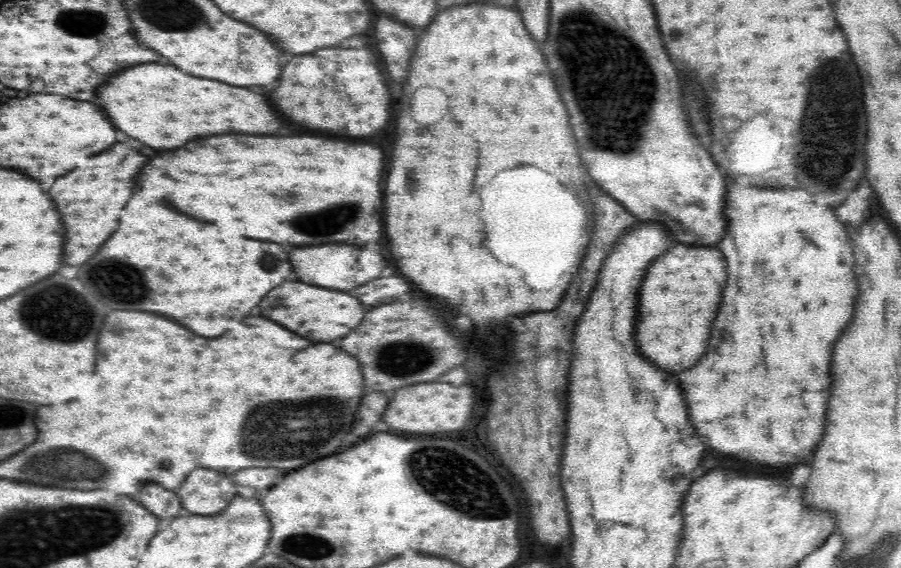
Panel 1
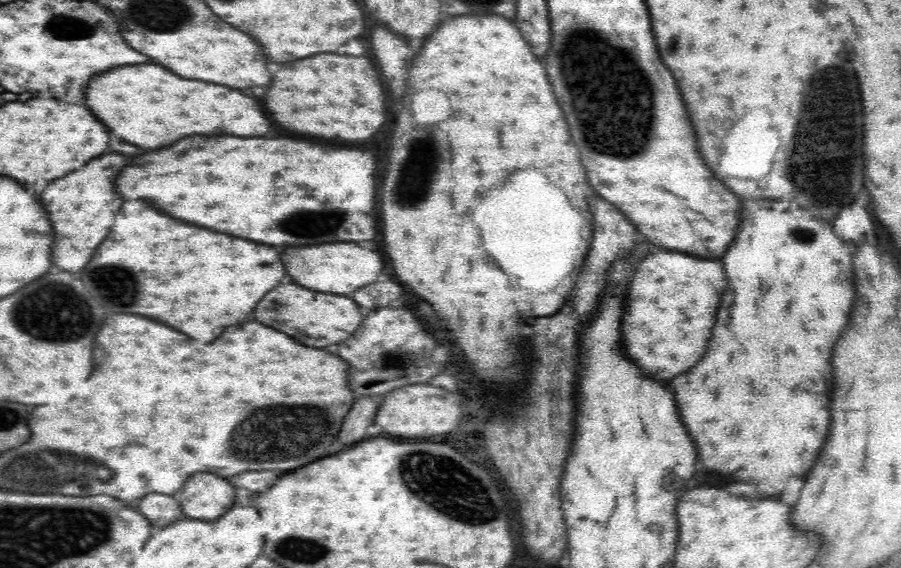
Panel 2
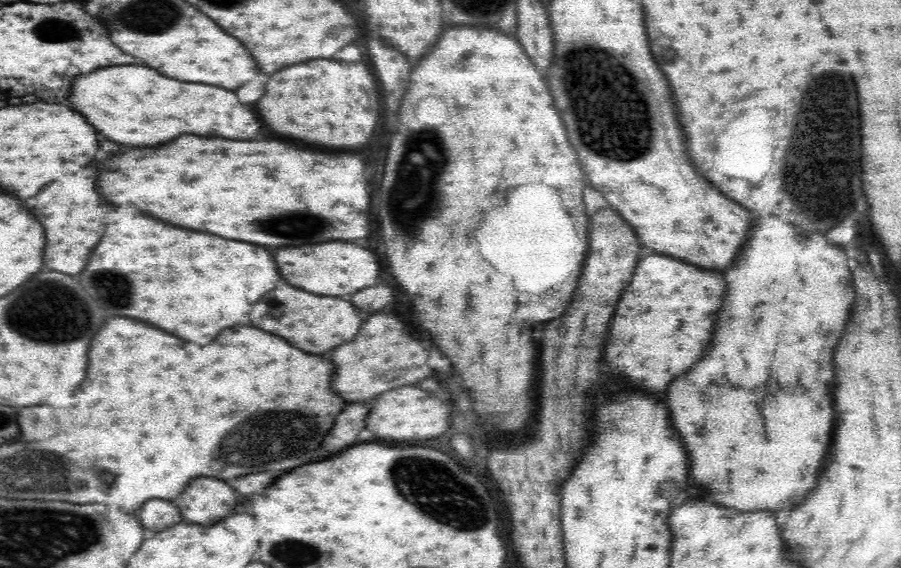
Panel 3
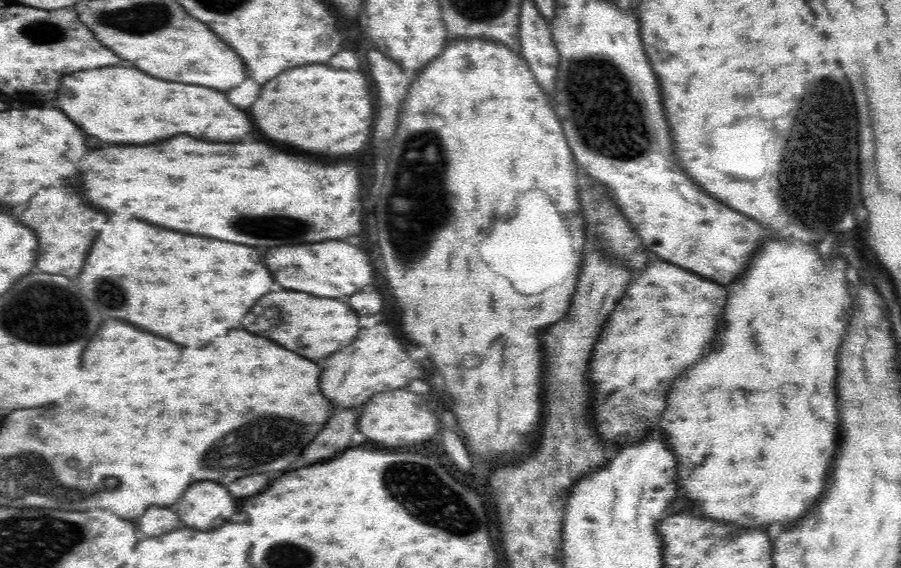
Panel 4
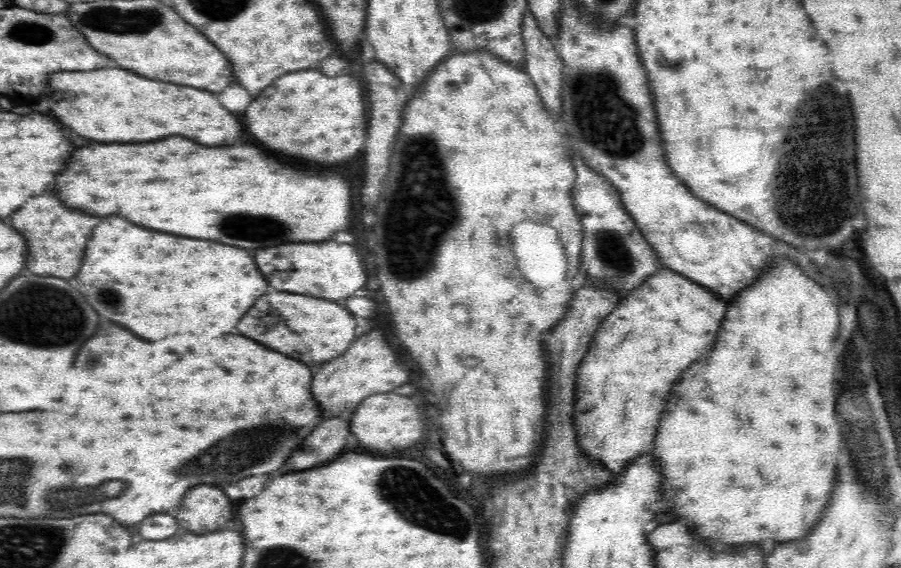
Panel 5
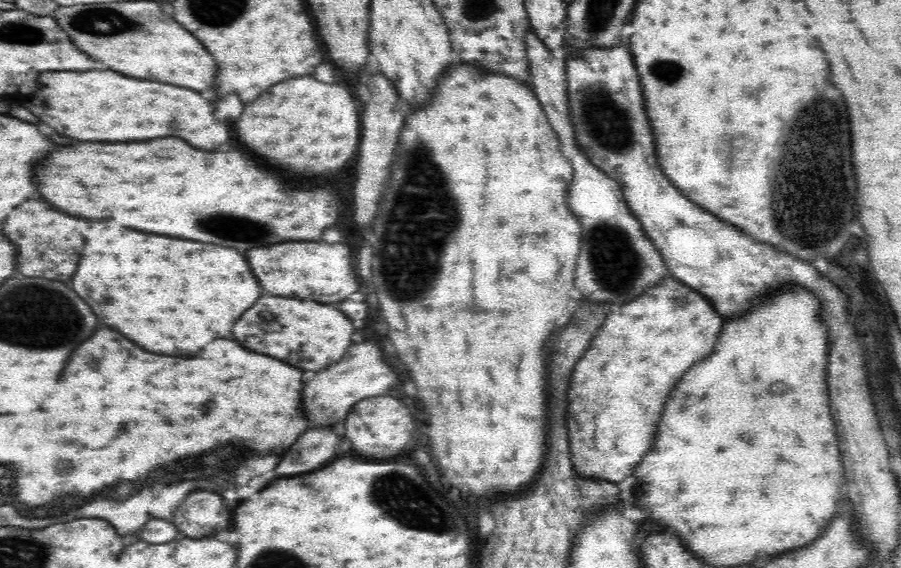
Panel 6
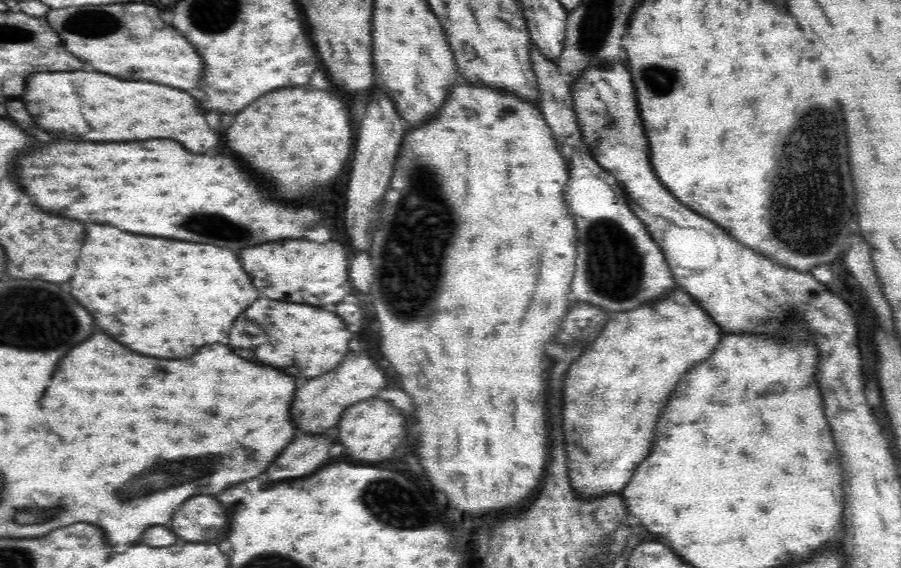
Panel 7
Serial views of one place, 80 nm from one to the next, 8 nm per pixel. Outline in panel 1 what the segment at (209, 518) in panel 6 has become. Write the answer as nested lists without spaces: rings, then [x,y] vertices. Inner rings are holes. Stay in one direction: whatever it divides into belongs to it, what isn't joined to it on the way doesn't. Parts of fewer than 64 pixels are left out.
[[[197,468],[191,470],[182,481],[180,486],[173,490],[182,506],[190,512],[190,514],[212,516],[222,512],[229,502],[238,495],[238,484],[234,482],[231,475],[220,473],[214,469]]]

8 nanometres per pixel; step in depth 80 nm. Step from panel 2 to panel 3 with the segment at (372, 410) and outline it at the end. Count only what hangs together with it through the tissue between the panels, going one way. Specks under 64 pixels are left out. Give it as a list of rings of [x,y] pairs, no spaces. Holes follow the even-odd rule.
[[[365,401],[348,403],[336,418],[334,430],[330,430],[324,440],[324,448],[328,452],[336,452],[344,446],[350,446],[358,438],[368,438],[365,437],[365,429],[370,405],[371,402]]]

